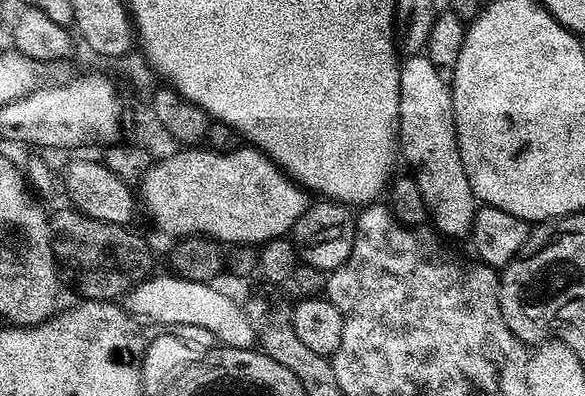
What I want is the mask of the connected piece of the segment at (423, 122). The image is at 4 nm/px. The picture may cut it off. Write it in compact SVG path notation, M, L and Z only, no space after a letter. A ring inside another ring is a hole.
M427 55L407 57L400 66L400 134L398 152L414 173L418 190L424 199L427 219L441 237L467 237L476 217L478 201L470 190L470 178L462 166L456 141L452 90L441 69L430 62Z

